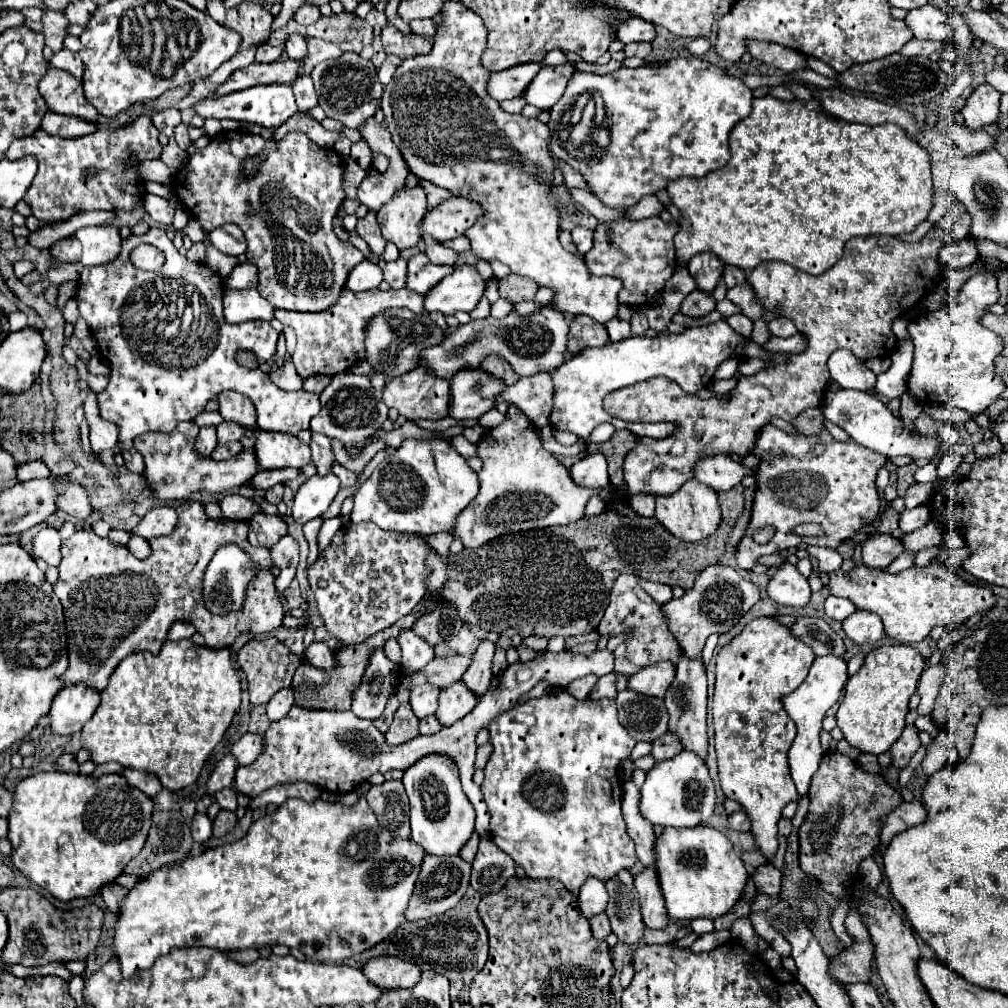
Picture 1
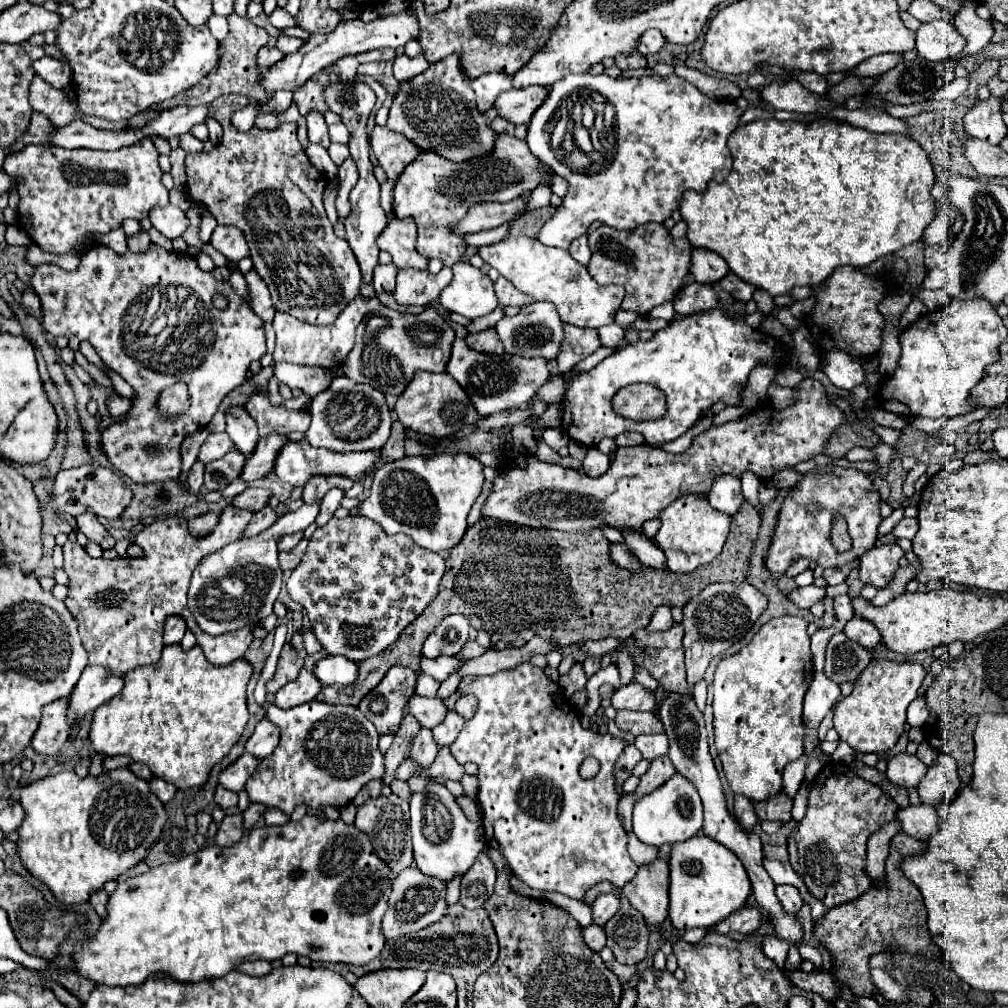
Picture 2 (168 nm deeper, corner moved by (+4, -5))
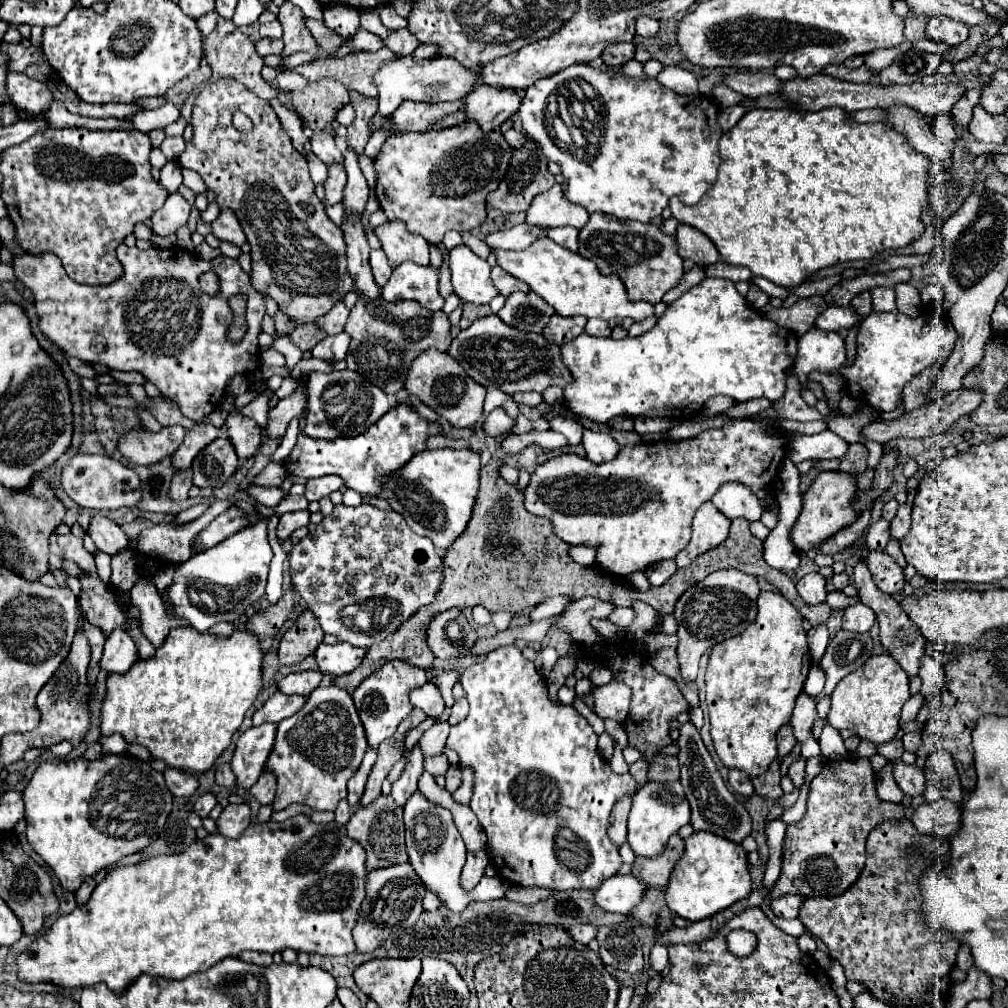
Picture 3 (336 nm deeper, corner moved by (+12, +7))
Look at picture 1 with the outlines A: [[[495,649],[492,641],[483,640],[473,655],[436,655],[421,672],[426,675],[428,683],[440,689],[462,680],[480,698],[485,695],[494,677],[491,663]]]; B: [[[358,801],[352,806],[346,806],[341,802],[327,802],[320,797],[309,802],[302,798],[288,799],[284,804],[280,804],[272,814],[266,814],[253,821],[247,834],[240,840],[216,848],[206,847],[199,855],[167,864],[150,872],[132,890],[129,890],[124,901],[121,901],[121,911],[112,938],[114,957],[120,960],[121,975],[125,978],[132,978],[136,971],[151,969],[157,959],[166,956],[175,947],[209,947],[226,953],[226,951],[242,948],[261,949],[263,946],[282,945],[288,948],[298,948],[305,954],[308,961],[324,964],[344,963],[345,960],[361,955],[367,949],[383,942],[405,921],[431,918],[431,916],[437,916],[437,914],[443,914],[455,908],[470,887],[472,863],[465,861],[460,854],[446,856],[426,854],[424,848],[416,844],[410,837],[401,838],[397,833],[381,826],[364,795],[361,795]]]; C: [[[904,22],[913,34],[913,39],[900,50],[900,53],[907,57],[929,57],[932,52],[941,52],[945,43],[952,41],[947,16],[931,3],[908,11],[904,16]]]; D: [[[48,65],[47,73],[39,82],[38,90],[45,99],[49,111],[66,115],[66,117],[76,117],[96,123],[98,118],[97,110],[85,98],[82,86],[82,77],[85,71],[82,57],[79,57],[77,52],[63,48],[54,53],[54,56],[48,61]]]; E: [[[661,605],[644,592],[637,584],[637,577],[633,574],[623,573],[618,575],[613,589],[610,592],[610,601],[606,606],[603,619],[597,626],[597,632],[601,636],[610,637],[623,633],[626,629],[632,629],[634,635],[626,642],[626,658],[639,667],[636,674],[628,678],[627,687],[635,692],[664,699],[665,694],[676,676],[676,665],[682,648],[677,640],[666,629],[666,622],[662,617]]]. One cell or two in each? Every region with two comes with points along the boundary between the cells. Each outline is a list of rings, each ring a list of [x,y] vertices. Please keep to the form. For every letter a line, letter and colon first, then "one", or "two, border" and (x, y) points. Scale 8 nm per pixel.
A: two, border (472, 655), (469, 665), (461, 676), (462, 679)
B: two, border (426, 855), (422, 858), (420, 870), (408, 900), (405, 910), (406, 920)
C: two, border (913, 38), (929, 40), (945, 42)
D: two, border (49, 66), (52, 65), (64, 69), (81, 81)
E: two, border (675, 665), (667, 659), (639, 667)

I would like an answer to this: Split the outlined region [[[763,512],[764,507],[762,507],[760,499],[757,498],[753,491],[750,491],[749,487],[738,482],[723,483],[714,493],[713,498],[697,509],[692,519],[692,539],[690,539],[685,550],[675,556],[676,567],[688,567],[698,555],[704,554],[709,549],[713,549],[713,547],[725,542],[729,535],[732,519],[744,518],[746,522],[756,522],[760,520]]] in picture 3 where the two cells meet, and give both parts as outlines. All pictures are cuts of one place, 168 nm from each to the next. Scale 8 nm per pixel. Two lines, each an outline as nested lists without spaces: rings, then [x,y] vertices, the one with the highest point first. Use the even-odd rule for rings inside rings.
[[[723,483],[710,500],[729,520],[744,518],[746,522],[756,522],[764,512],[760,499],[743,483]]]
[[[711,500],[703,503],[692,519],[692,539],[685,550],[675,556],[676,567],[688,567],[698,555],[725,542],[730,526],[731,520],[722,515]]]

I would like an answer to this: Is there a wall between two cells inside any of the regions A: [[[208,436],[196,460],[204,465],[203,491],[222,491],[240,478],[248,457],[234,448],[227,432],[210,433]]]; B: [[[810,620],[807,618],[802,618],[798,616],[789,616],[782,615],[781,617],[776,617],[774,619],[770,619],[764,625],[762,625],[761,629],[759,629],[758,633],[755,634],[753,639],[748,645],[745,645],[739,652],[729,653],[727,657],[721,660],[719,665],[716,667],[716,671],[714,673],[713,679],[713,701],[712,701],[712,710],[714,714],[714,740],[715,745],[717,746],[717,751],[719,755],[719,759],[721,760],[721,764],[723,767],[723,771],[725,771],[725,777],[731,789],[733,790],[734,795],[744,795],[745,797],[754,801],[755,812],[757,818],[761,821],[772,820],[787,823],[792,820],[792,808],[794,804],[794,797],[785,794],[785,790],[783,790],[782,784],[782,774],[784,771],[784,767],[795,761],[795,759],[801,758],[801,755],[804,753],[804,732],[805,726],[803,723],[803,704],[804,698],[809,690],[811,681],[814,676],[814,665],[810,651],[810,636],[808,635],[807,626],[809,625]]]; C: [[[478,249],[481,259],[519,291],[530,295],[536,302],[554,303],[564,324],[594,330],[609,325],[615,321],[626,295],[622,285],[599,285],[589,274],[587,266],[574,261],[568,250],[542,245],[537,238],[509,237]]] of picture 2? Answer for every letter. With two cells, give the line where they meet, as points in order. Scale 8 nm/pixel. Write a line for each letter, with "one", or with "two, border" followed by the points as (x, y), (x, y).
A: two, border (234, 448), (219, 457), (204, 465)
B: two, border (782, 790), (763, 800), (754, 802)
C: one

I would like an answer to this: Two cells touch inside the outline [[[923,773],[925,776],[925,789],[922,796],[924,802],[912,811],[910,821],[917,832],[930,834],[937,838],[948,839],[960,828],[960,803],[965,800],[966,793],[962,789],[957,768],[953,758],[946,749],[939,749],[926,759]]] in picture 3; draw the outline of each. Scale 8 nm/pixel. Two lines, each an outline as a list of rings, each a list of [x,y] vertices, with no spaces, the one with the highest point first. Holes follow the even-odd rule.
[[[939,749],[929,755],[926,761],[923,769],[925,789],[922,796],[924,802],[949,799],[957,804],[962,803],[966,793],[962,789],[951,753],[946,749]]]
[[[949,799],[922,802],[912,814],[910,821],[921,834],[948,839],[960,828],[960,804]]]

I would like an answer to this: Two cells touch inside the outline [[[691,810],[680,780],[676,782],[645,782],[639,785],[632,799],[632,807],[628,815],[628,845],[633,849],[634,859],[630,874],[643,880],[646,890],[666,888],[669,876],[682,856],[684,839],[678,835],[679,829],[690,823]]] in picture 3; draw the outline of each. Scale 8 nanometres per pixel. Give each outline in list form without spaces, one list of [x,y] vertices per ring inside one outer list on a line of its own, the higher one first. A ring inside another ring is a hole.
[[[680,780],[676,782],[645,782],[639,785],[628,815],[628,845],[636,857],[657,858],[671,836],[690,823],[691,810]]]
[[[678,834],[673,835],[657,858],[637,857],[634,859],[630,874],[636,879],[643,880],[646,890],[666,888],[669,876],[673,872],[677,860],[682,856],[683,848],[684,839]]]

